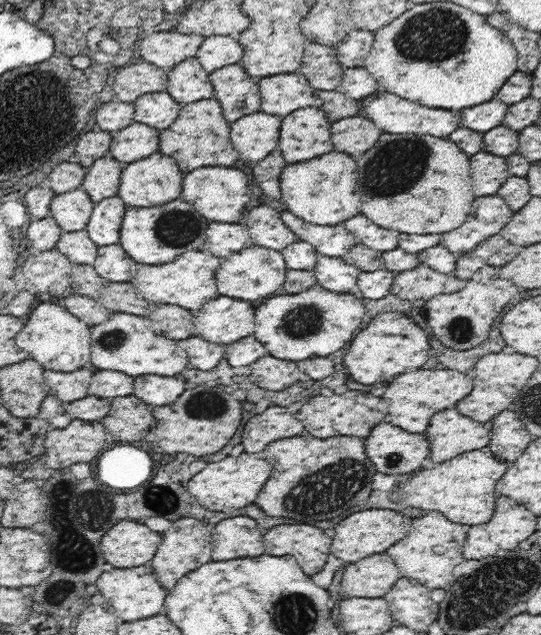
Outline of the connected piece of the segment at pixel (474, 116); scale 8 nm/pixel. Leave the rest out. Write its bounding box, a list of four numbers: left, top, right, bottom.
[459,99,508,133]

